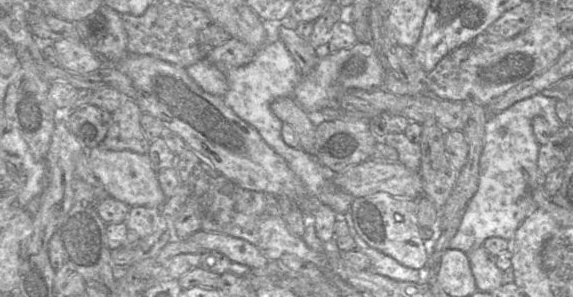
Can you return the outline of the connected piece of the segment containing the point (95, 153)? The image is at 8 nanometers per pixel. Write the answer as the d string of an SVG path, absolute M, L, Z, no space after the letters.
M97 146L87 149L90 167L101 182L107 195L130 207L145 206L160 208L166 197L158 181L158 172L151 165L147 154L139 154L128 150L113 151Z

